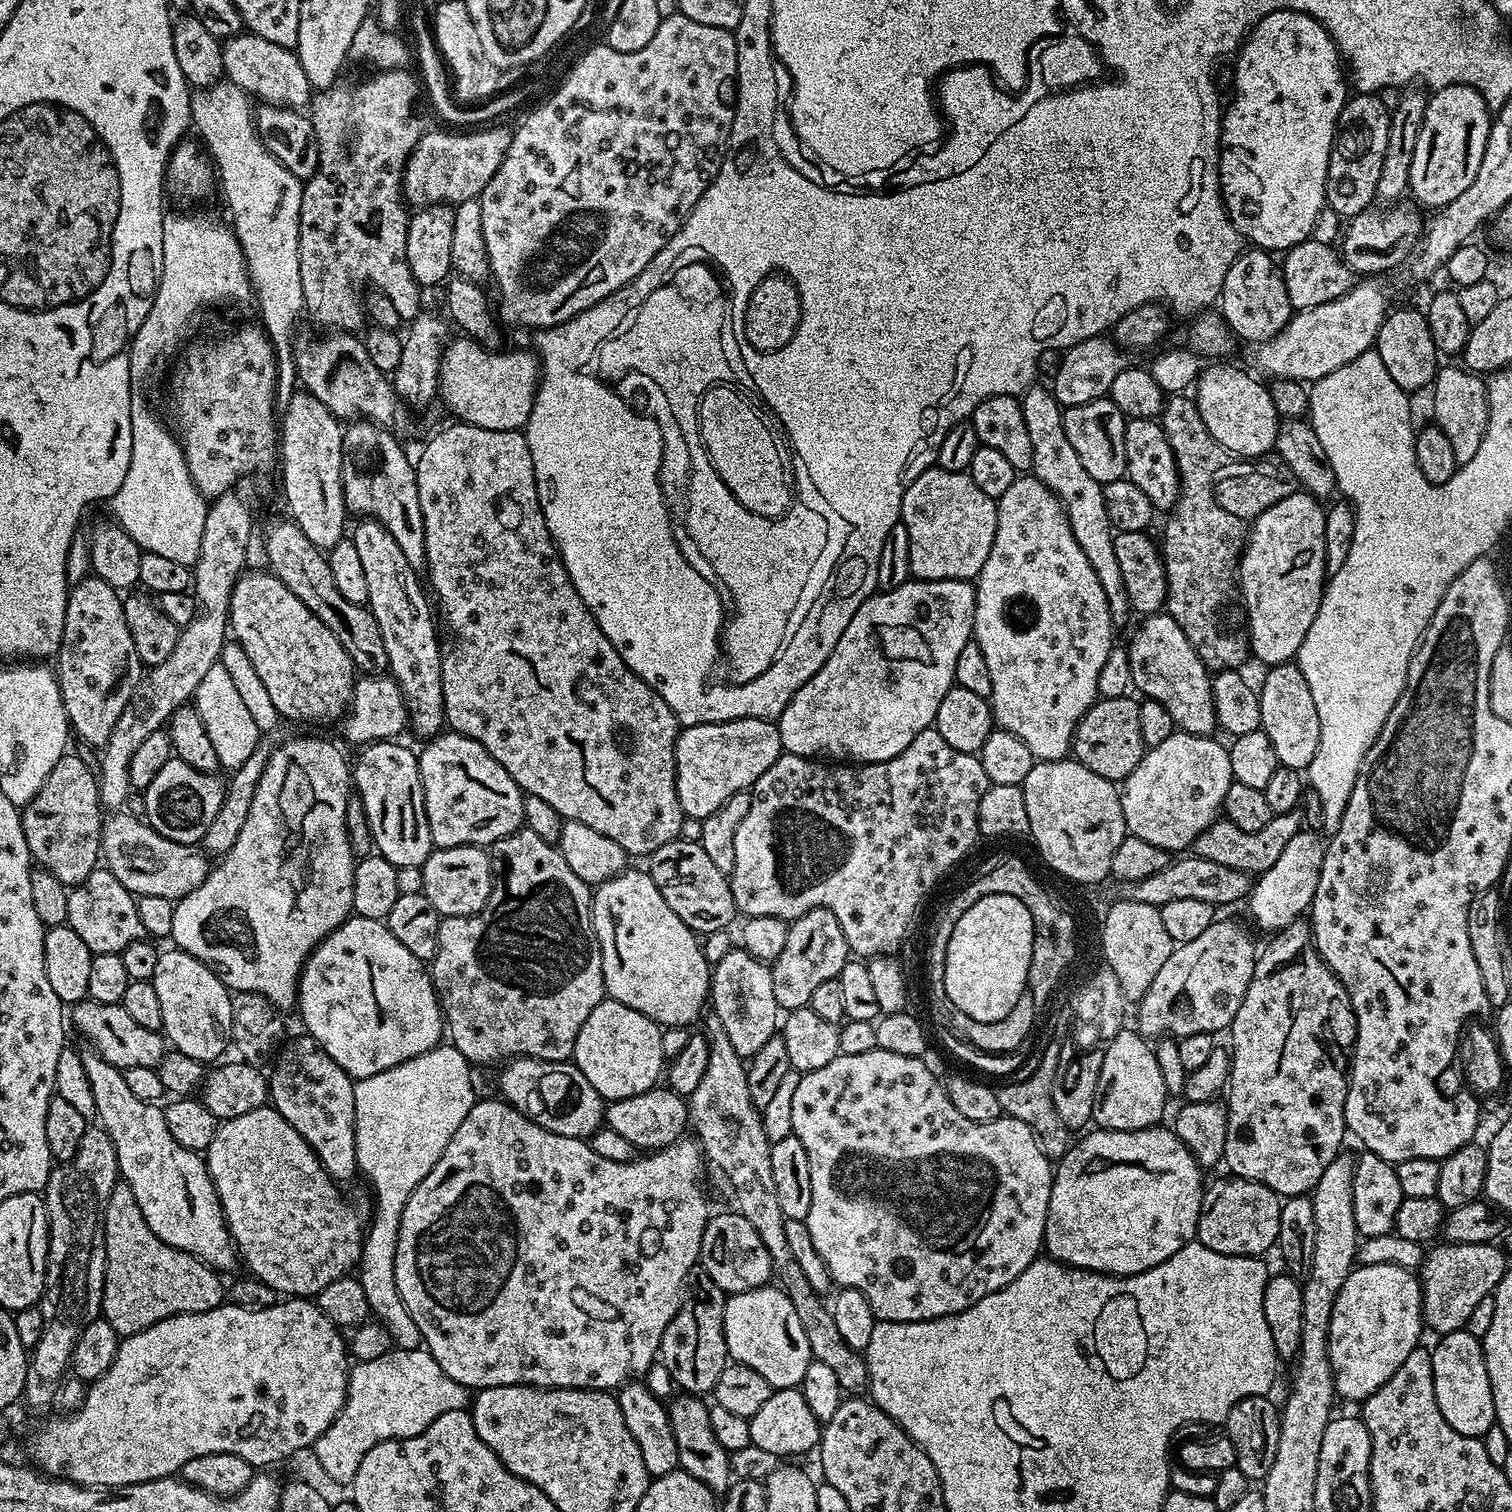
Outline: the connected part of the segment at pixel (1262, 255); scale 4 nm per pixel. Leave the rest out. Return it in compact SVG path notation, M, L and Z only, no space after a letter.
M1255 246L1241 251L1236 261L1226 270L1224 289L1220 291L1219 311L1229 329L1244 340L1263 342L1273 340L1288 325L1294 309L1284 281L1283 271L1271 260L1269 253Z

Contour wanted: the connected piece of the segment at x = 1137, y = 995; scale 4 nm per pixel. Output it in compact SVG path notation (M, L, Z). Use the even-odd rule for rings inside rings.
M1123 898L1116 900L1103 913L1100 929L1102 952L1107 969L1117 976L1121 990L1120 996L1127 1003L1138 1004L1176 944L1170 938L1170 934L1166 933L1166 926L1163 925L1159 908Z

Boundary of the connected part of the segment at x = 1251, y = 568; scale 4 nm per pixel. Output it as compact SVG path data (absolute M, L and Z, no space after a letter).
M1299 490L1274 503L1252 521L1242 555L1238 561L1238 587L1248 610L1248 634L1250 652L1264 666L1286 664L1296 659L1296 651L1302 646L1310 626L1320 609L1320 600L1326 587L1324 555L1325 509L1320 508L1317 497Z

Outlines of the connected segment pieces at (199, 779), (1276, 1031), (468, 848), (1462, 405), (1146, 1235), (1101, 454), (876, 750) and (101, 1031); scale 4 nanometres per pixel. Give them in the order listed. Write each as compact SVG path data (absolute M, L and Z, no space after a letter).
M173 758L158 770L154 782L143 789L144 812L146 821L158 834L164 835L174 842L193 844L203 841L210 822L214 822L214 814L224 801L225 785L216 781L215 775L200 772L191 768L185 760Z
M1303 919L1296 920L1290 926L1281 928L1271 937L1272 940L1256 957L1254 974L1250 986L1246 990L1246 998L1242 998L1242 1006L1238 1006L1238 1014L1230 1025L1232 1032L1232 1044L1230 1043L1230 1055L1232 1058L1232 1075L1226 1089L1226 1107L1228 1109L1228 1125L1226 1126L1226 1150L1223 1163L1233 1177L1241 1180L1257 1180L1267 1188L1272 1189L1277 1196L1287 1198L1290 1196L1303 1196L1311 1193L1316 1187L1318 1178L1322 1178L1322 1170L1330 1166L1330 1162L1341 1155L1340 1143L1346 1137L1346 1125L1344 1122L1344 1103L1350 1083L1349 1073L1346 1071L1346 1057L1350 1050L1356 1047L1356 1012L1352 1008L1352 1000L1348 997L1348 991L1344 989L1344 983L1328 969L1328 964L1320 957L1320 951L1316 948L1316 941L1312 938L1311 927Z
M459 844L453 848L436 848L426 858L422 874L423 894L430 898L430 906L446 916L477 916L490 898L492 881L492 860L483 847L475 844Z
M1448 366L1437 371L1436 379L1432 383L1433 390L1435 423L1450 438L1457 465L1470 462L1478 452L1485 426L1488 424L1487 383L1477 373L1458 366Z
M1153 1126L1129 1132L1095 1130L1096 1132L1090 1133L1089 1136L1082 1137L1077 1144L1073 1143L1067 1152L1059 1157L1052 1173L1052 1189L1050 1190L1050 1202L1044 1227L1043 1247L1051 1259L1059 1260L1073 1268L1086 1268L1089 1272L1102 1272L1110 1276L1136 1276L1139 1272L1145 1272L1166 1262L1166 1258L1178 1254L1178 1250L1182 1250L1182 1246L1191 1244L1197 1239L1196 1227L1205 1189L1205 1185L1200 1184L1202 1169L1193 1158L1191 1150L1176 1137L1175 1131L1171 1127L1164 1127Z
M1111 398L1091 400L1068 408L1064 414L1064 429L1070 438L1070 446L1078 450L1078 458L1082 458L1082 466L1086 472L1099 482L1101 486L1109 486L1115 480L1124 480L1128 463L1124 449L1124 425L1126 417L1119 406Z
M910 578L894 590L869 596L847 617L842 638L831 645L824 665L778 713L781 749L789 756L812 758L819 754L836 762L845 756L845 761L857 765L886 762L902 754L922 730L935 725L942 698L956 684L958 654L973 639L975 609L976 590L966 580Z
M86 998L73 1005L70 1018L71 1021L73 1018L77 1028L93 1043L91 1045L95 1051L121 1070L130 1066L157 1067L166 1051L163 1035L157 1029L138 1023L121 1003L98 1003Z

